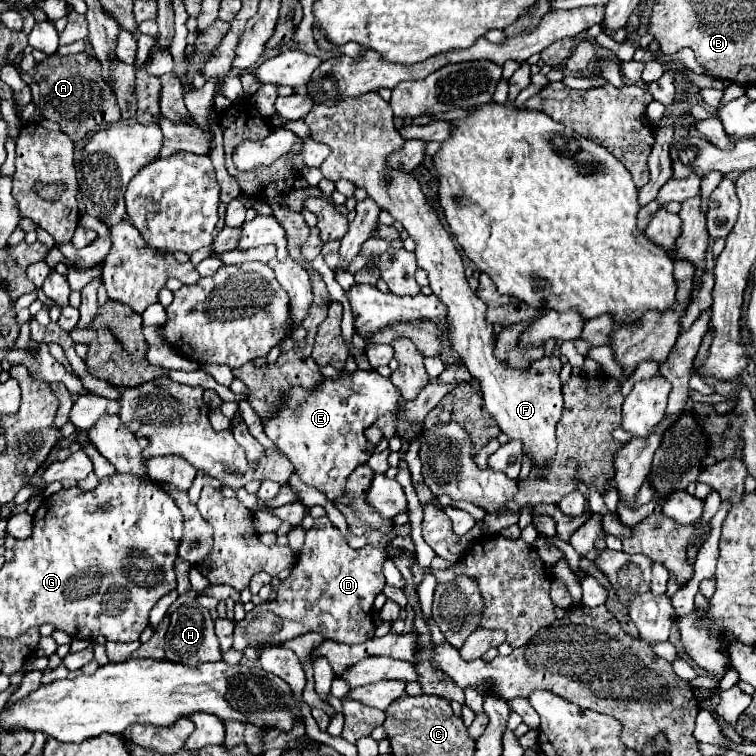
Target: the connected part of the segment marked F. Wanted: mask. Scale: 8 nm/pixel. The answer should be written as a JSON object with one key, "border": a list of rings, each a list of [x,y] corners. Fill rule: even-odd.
{"border":[[[365,93],[357,99],[343,99],[333,107],[313,105],[313,109],[305,115],[305,123],[313,133],[313,141],[331,147],[329,157],[319,167],[323,177],[329,181],[349,179],[357,187],[363,187],[367,195],[375,199],[381,209],[387,209],[393,219],[401,221],[409,237],[415,239],[417,265],[429,273],[429,287],[449,311],[445,319],[451,323],[451,331],[447,335],[449,345],[463,357],[469,373],[481,383],[487,411],[495,417],[499,429],[509,437],[509,441],[517,439],[523,443],[523,453],[531,459],[535,471],[543,469],[557,449],[555,423],[559,421],[563,409],[559,381],[561,361],[559,357],[543,357],[529,369],[517,371],[501,365],[501,361],[493,357],[493,327],[485,323],[485,303],[469,287],[461,255],[449,231],[441,225],[415,175],[405,173],[403,169],[391,169],[385,163],[385,159],[393,151],[401,151],[401,145],[405,143],[393,127],[393,111],[389,103],[377,93]]]}

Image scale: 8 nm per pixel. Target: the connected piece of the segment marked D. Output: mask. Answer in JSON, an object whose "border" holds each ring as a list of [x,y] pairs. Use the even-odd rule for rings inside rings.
{"border":[[[329,517],[315,519],[315,525],[307,531],[305,545],[291,575],[279,583],[275,611],[263,611],[255,617],[247,615],[243,621],[237,621],[233,649],[245,651],[247,647],[271,647],[307,631],[319,631],[325,639],[337,639],[347,645],[371,639],[375,633],[373,601],[385,585],[385,577],[381,573],[385,543],[397,536],[390,532],[377,545],[351,549]]]}

